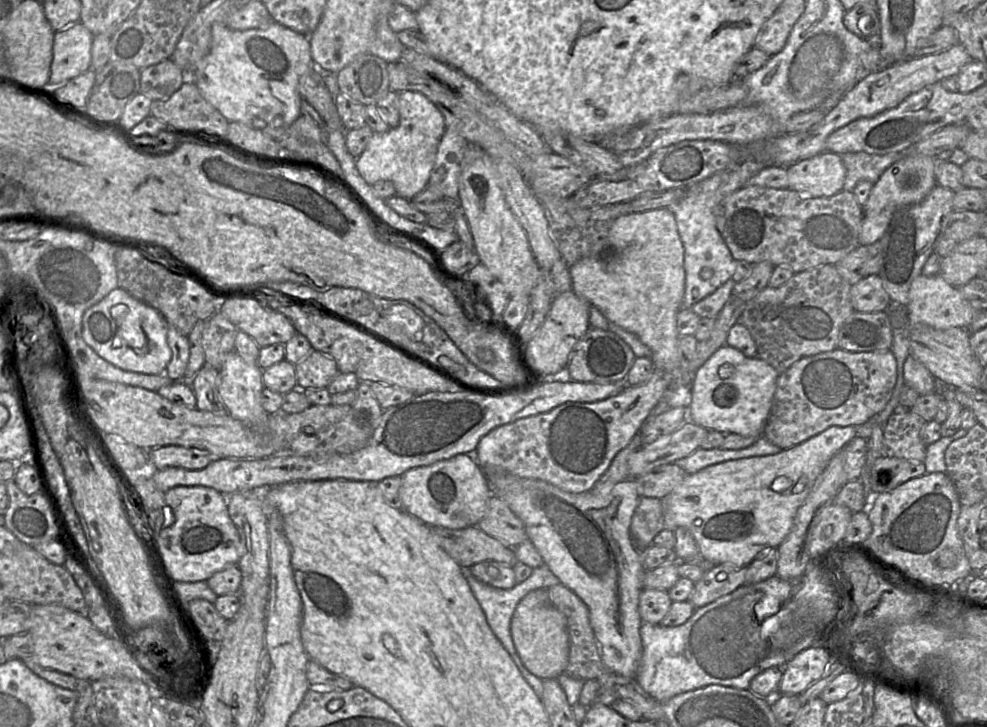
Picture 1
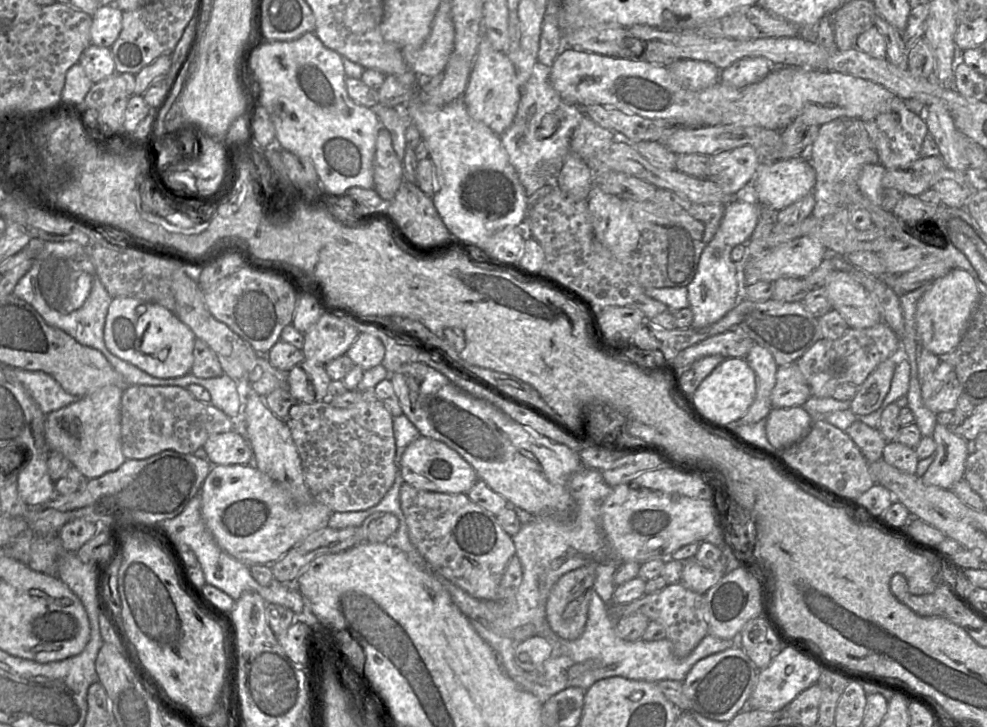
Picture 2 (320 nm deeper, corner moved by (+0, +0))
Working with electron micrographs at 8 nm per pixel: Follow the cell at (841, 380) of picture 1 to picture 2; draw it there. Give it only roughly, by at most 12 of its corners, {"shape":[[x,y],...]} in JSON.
{"shape":[[884,322],[821,338],[796,364],[811,397],[860,386],[901,341]]}

